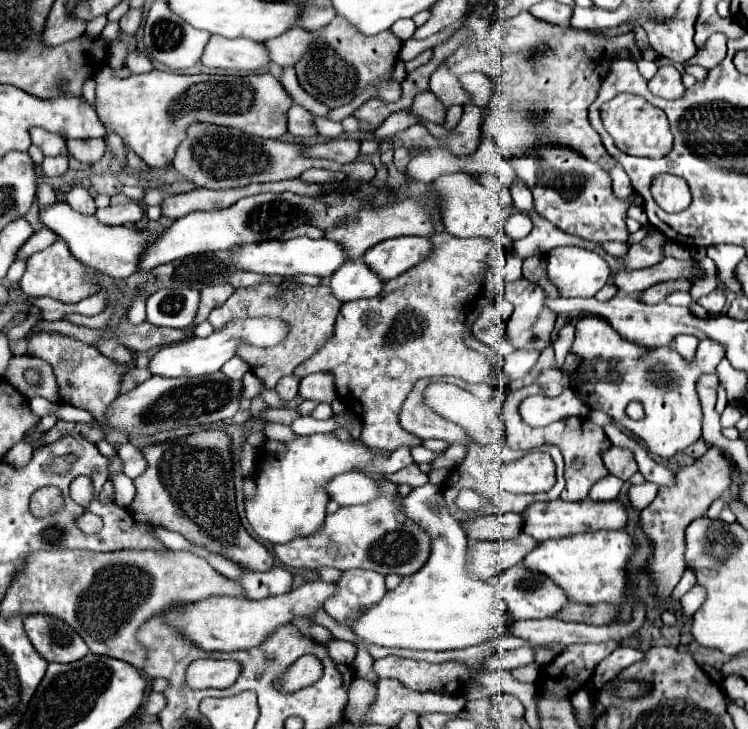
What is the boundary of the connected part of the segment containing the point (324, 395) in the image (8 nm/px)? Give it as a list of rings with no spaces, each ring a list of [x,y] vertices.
[[[310,374],[310,376],[302,378],[298,394],[306,400],[318,400],[318,402],[336,400],[332,374]]]

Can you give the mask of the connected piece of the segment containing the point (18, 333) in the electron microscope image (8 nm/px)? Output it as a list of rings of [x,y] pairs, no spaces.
[[[29,314],[27,316],[27,320],[24,323],[19,326],[16,326],[15,328],[12,327],[7,332],[7,338],[9,339],[9,341],[12,341],[24,337],[35,325],[35,323],[38,322],[40,319],[41,316],[38,314]]]

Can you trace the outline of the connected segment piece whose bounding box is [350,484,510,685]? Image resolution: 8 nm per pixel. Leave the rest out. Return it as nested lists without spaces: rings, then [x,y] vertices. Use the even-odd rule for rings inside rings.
[[[426,484],[420,488],[414,488],[408,496],[398,498],[398,506],[404,512],[406,518],[414,520],[432,540],[432,550],[428,562],[416,572],[406,578],[394,588],[384,594],[384,598],[368,608],[364,608],[358,618],[350,624],[350,630],[356,634],[356,674],[358,678],[366,678],[374,685],[378,682],[372,670],[374,659],[368,652],[368,646],[386,646],[386,648],[412,648],[412,650],[456,650],[456,648],[468,648],[480,642],[486,642],[490,638],[504,636],[508,632],[510,618],[506,612],[502,612],[502,604],[498,604],[498,596],[494,596],[494,588],[482,580],[470,578],[466,572],[466,550],[468,550],[468,538],[458,520],[448,512],[442,490],[434,484]]]

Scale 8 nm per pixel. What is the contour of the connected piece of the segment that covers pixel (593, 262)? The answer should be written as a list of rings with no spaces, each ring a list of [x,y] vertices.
[[[560,246],[546,254],[548,258],[548,280],[558,288],[558,294],[562,298],[592,298],[610,278],[610,266],[606,260],[600,258],[600,254],[580,250],[578,246]]]

